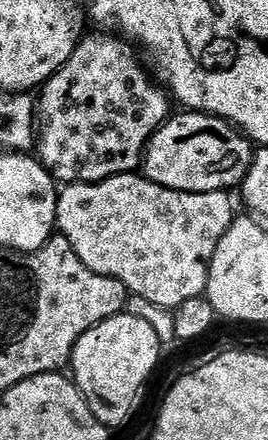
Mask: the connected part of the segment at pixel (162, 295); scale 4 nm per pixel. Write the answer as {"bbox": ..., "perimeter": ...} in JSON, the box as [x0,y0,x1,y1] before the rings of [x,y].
{"bbox":[56,172,236,308],"perimeter":[[[138,172],[121,174],[103,182],[76,182],[61,187],[56,208],[56,230],[66,237],[76,256],[80,256],[80,260],[92,268],[92,272],[120,280],[120,284],[124,284],[133,297],[152,300],[152,304],[157,306],[173,308],[184,304],[184,300],[205,295],[216,244],[220,244],[224,232],[228,232],[236,217],[230,197],[225,190],[199,194],[176,192],[148,181]]]}

